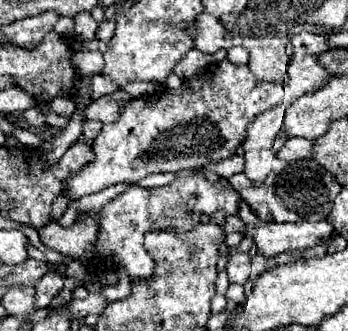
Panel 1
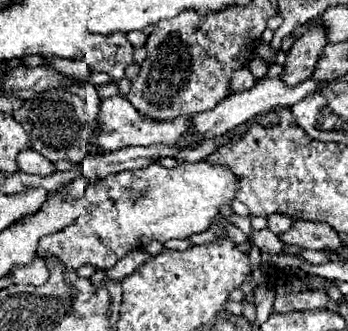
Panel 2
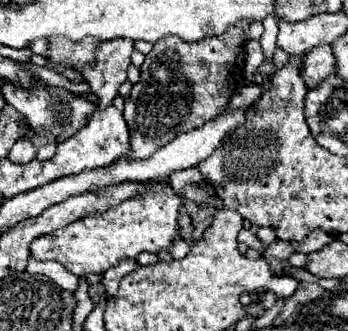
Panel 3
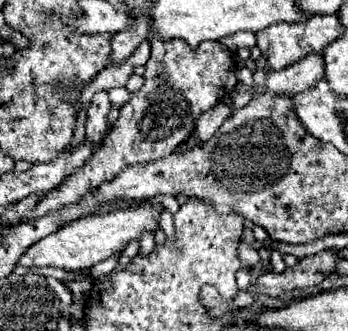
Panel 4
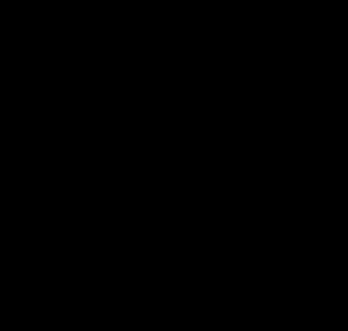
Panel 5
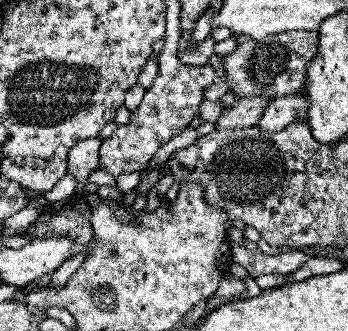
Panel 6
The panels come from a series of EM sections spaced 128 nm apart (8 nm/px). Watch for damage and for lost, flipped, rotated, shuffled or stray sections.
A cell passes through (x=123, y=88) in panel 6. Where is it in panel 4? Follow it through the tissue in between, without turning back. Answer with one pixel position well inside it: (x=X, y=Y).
(x=36, y=92)

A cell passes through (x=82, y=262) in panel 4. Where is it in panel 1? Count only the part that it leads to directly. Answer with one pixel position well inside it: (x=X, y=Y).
(x=174, y=129)

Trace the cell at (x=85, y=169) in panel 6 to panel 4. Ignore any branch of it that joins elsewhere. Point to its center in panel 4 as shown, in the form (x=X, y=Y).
(x=96, y=113)

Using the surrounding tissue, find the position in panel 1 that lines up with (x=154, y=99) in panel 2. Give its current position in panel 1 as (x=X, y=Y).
(x=203, y=227)

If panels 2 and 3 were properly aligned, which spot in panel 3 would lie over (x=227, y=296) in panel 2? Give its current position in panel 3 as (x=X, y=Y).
(x=220, y=312)

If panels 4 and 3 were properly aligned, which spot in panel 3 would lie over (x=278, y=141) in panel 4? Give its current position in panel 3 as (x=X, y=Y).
(x=279, y=142)

